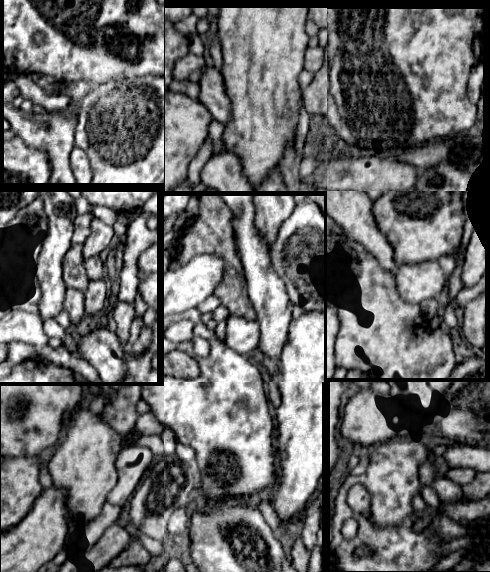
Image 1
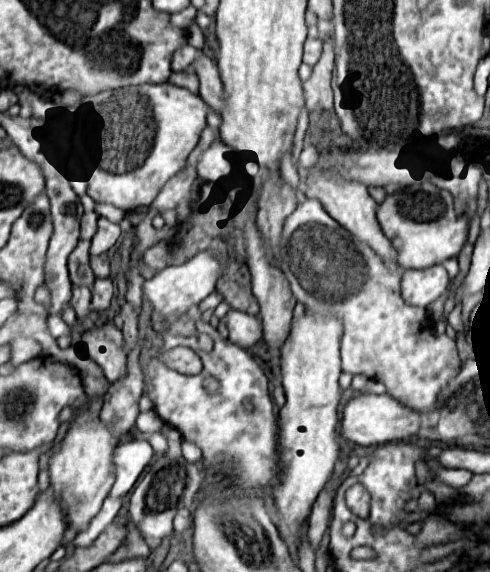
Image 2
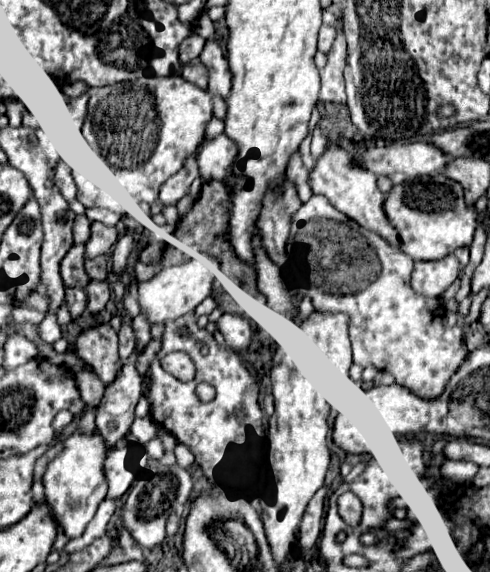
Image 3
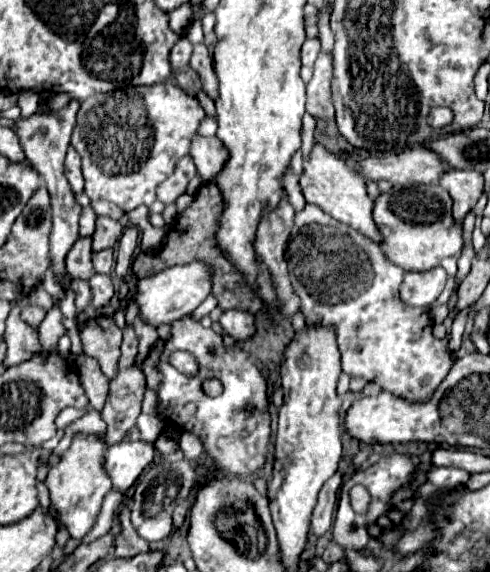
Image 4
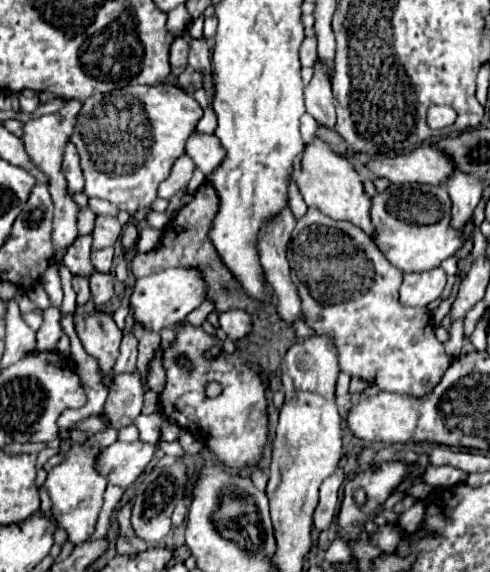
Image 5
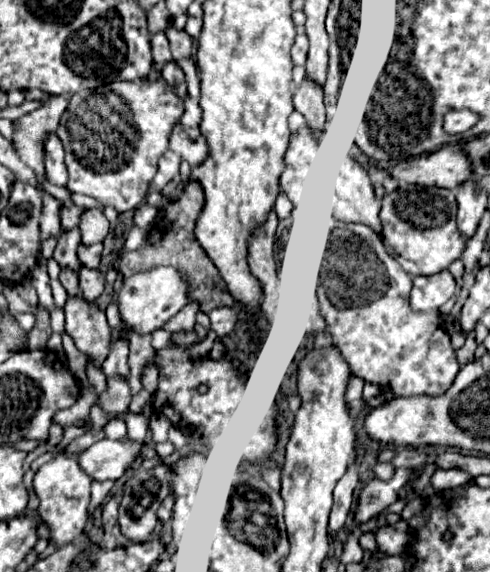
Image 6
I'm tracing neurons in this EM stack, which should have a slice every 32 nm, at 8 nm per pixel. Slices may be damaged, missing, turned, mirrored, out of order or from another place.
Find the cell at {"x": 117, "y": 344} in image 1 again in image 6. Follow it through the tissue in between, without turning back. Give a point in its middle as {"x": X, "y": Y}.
{"x": 87, "y": 324}

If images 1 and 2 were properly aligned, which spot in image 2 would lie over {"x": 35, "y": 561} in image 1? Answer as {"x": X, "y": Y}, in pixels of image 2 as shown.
{"x": 35, "y": 557}

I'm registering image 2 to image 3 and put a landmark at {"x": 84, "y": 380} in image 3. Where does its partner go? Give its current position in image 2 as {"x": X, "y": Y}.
{"x": 88, "y": 376}

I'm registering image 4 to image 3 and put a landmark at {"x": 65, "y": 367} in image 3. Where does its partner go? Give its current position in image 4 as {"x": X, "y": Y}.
{"x": 69, "y": 363}

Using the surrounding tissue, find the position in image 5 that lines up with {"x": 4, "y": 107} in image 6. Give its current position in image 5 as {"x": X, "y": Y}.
{"x": 18, "y": 111}

